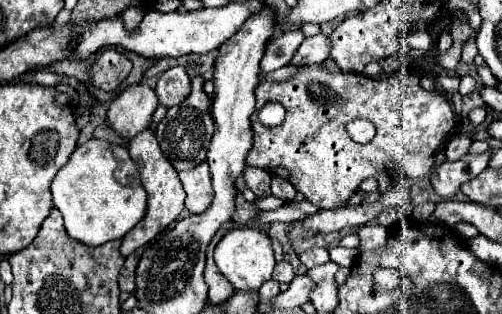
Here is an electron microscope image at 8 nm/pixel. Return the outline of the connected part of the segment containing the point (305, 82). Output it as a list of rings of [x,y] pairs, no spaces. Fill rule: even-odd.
[[[300,65],[300,71],[282,81],[262,81],[256,87],[256,111],[252,115],[254,129],[254,147],[248,155],[250,167],[270,167],[282,165],[292,171],[298,191],[306,195],[308,201],[322,209],[344,207],[346,201],[358,191],[360,183],[368,177],[378,177],[378,169],[384,167],[402,167],[412,179],[426,175],[434,165],[434,153],[440,149],[448,133],[452,133],[456,125],[456,115],[452,103],[438,89],[424,89],[416,75],[390,75],[386,79],[370,79],[354,73],[332,73],[322,69],[320,65]],[[266,103],[280,103],[286,109],[286,117],[278,127],[266,127],[258,119],[258,111]],[[354,119],[368,119],[376,127],[376,135],[370,143],[362,145],[350,139],[346,131],[346,123]]]

